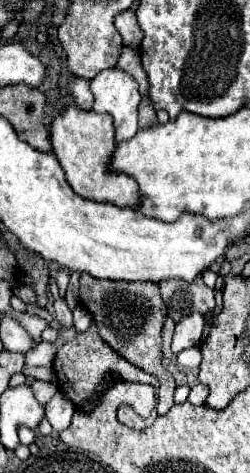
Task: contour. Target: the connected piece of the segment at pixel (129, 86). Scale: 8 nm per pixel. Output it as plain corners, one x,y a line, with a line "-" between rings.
121,69
99,71
93,81
89,79
93,91
95,113
109,113
115,121
115,139
123,143
137,133
137,107
141,101
137,81

